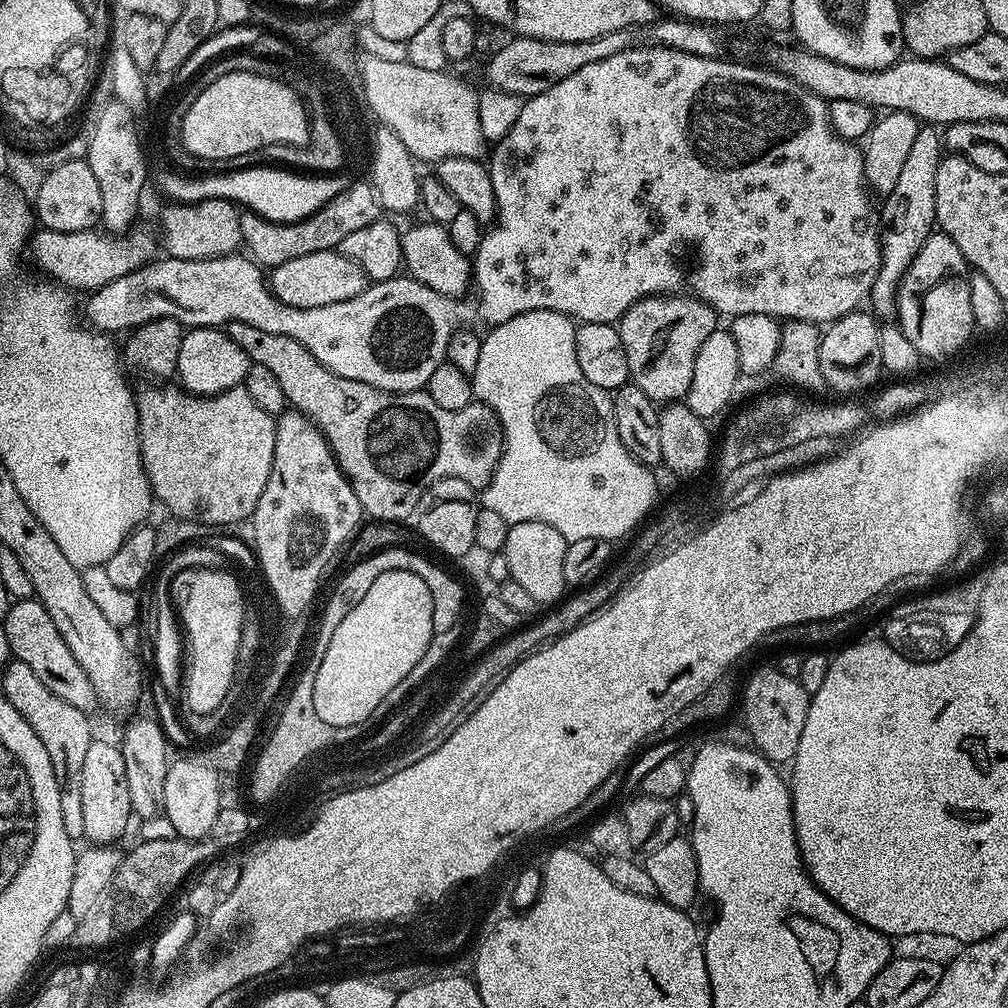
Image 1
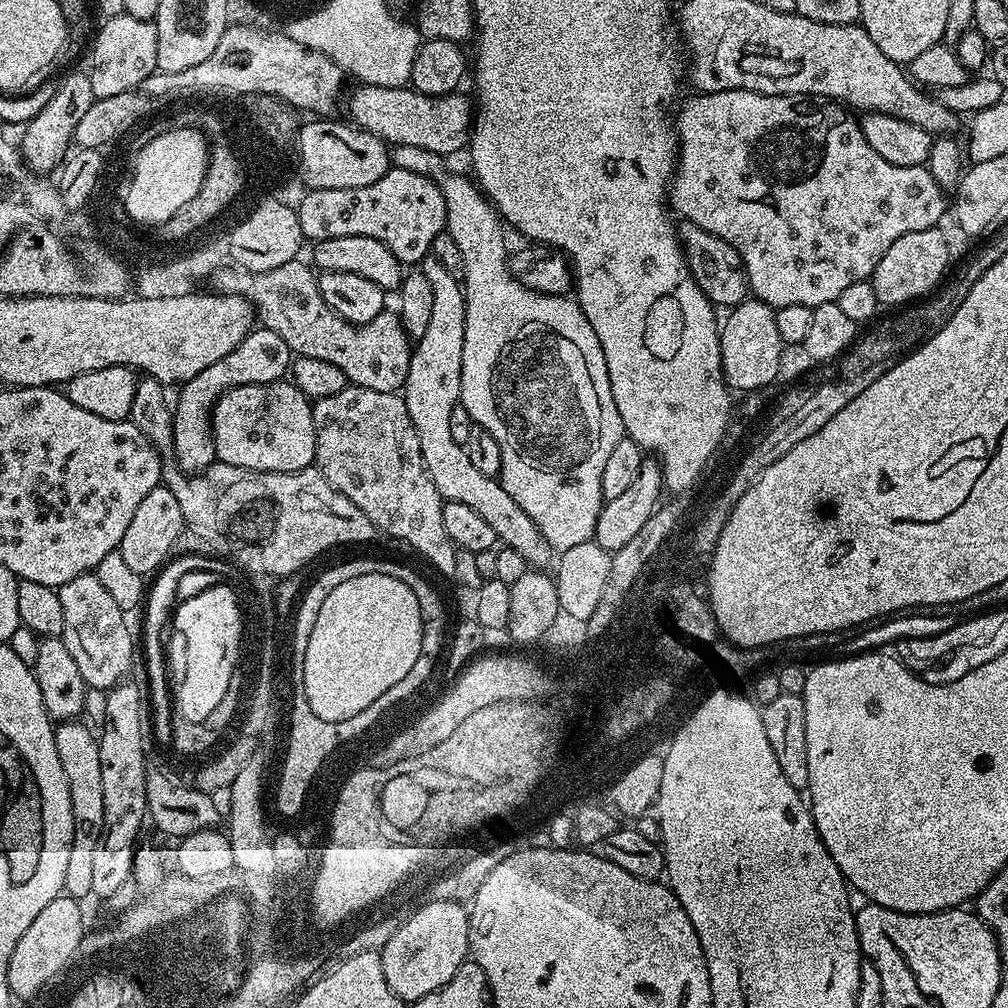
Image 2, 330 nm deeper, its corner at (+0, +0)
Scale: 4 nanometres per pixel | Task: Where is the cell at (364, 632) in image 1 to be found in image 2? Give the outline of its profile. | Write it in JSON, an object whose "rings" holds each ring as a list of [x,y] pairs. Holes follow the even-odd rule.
{"rings":[[[371,572],[350,578],[342,582],[342,586],[330,590],[326,602],[322,602],[322,610],[318,610],[318,619],[306,647],[304,672],[308,675],[308,696],[312,696],[310,708],[316,708],[316,712],[328,716],[328,720],[340,720],[340,716],[360,712],[360,708],[364,708],[372,696],[380,696],[392,680],[402,680],[409,673],[422,650],[424,624],[414,590],[398,578]]]}

